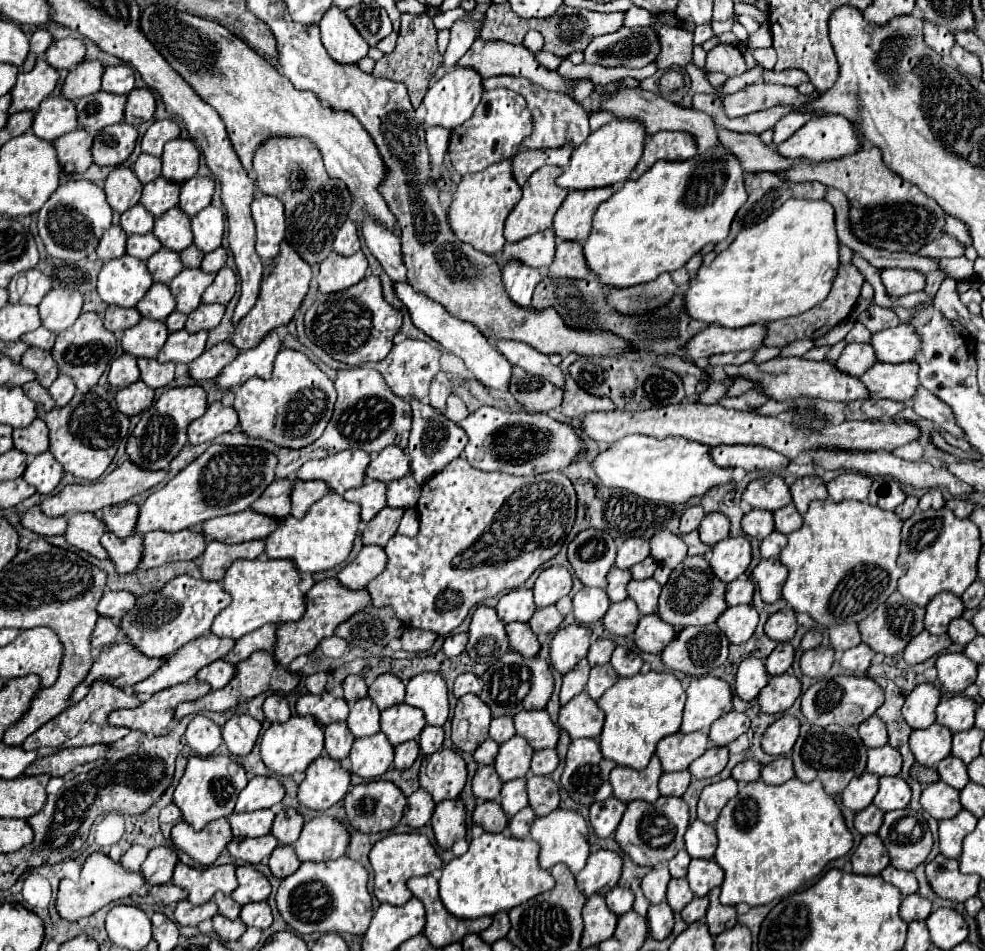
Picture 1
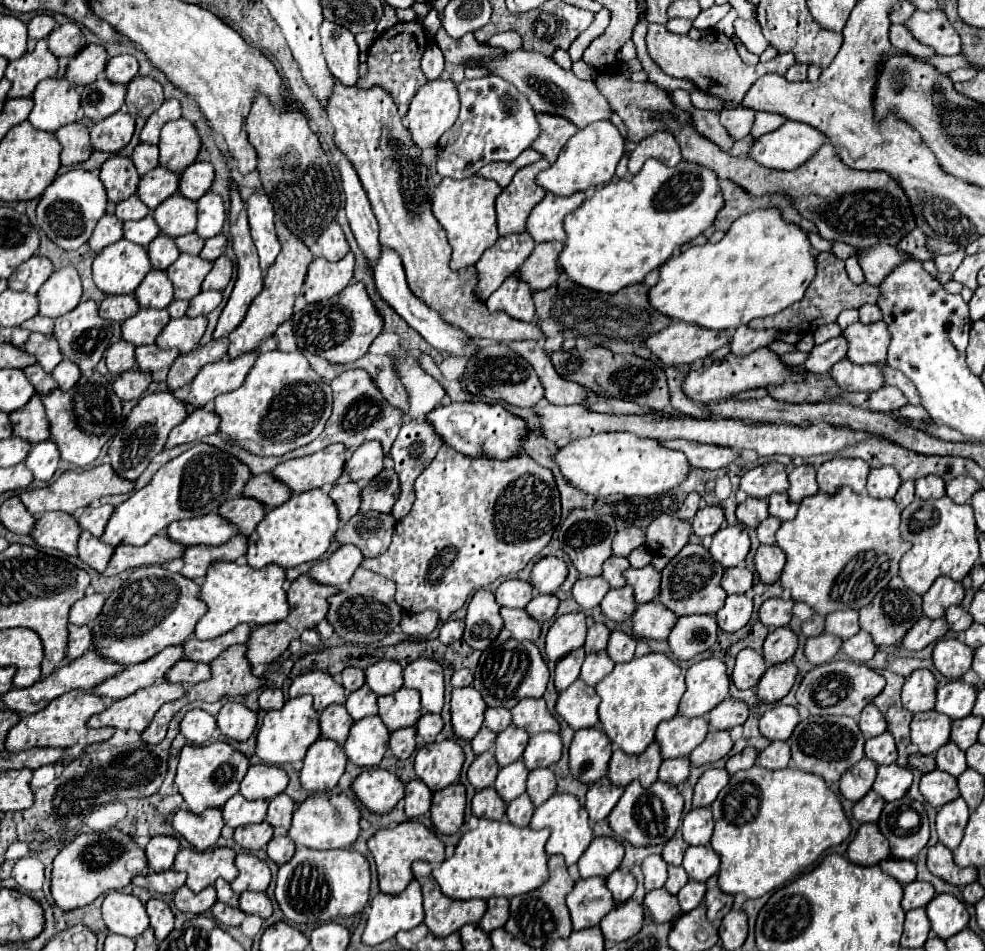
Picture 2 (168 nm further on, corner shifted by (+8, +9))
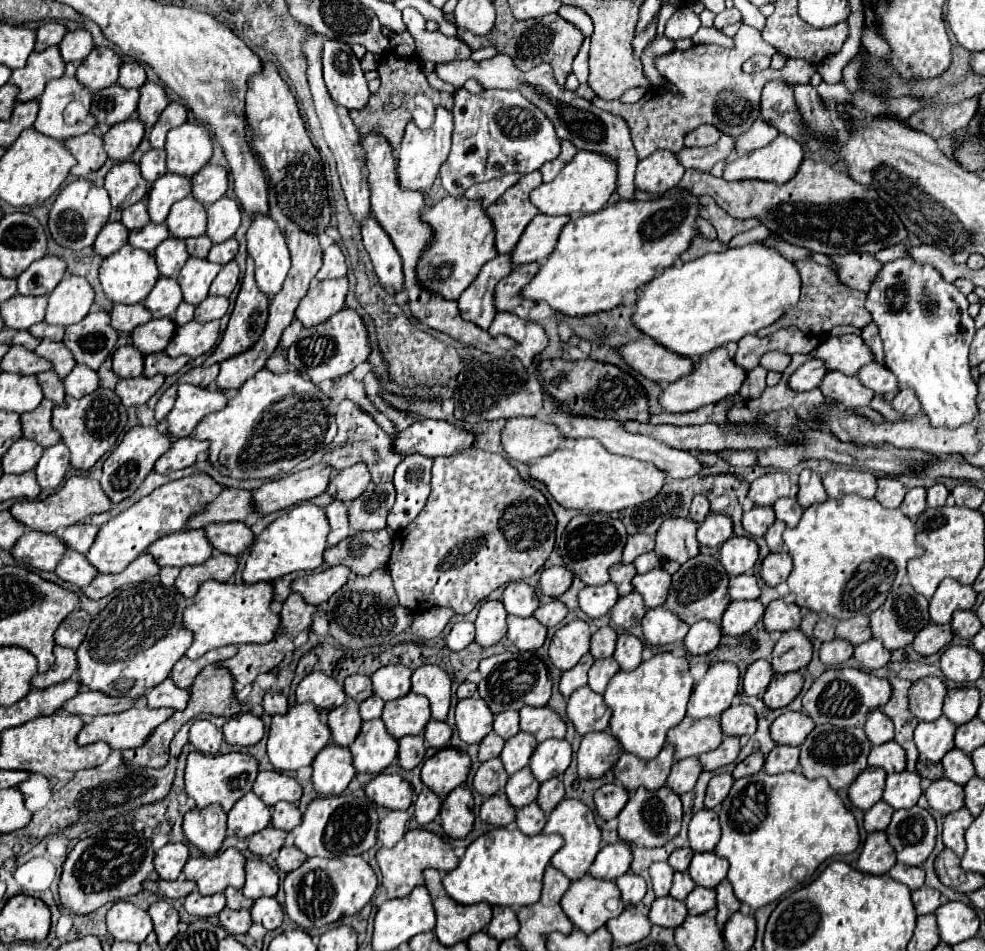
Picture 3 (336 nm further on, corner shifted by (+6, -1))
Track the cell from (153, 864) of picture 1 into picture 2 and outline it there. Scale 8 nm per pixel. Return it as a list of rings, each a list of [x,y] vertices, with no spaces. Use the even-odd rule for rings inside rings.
[[[165,835],[153,837],[145,847],[149,867],[157,873],[171,869],[177,851],[179,851],[179,839],[177,837],[165,837]]]

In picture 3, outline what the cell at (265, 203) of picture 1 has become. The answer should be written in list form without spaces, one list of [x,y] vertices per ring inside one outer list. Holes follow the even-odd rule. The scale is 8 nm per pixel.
[[[255,215],[247,231],[247,253],[255,259],[255,279],[265,295],[275,295],[283,285],[291,259],[285,237],[269,215]]]

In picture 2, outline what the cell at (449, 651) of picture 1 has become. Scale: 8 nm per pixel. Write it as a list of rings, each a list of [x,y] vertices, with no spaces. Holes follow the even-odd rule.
[[[445,621],[443,627],[439,629],[439,641],[451,645],[463,637],[463,629],[465,629],[463,621]]]

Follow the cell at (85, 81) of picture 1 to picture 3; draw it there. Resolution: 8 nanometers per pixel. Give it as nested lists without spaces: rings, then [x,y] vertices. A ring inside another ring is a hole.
[[[95,47],[89,57],[77,67],[77,81],[91,89],[99,91],[117,81],[117,73],[121,67],[121,59],[109,47]]]

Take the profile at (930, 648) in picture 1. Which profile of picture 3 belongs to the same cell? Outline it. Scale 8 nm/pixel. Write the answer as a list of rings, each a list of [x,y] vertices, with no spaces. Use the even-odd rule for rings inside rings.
[[[925,625],[915,641],[913,641],[913,649],[921,655],[921,657],[927,657],[927,655],[933,655],[937,653],[939,649],[947,647],[951,643],[953,635],[951,635],[951,627],[949,625]]]

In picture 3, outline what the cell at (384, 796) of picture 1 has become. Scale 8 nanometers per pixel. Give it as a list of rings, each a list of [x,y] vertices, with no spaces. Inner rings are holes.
[[[381,773],[373,781],[367,783],[365,795],[377,807],[385,807],[385,809],[405,811],[405,809],[409,809],[409,805],[413,801],[411,785],[403,777],[387,775],[387,773]]]

